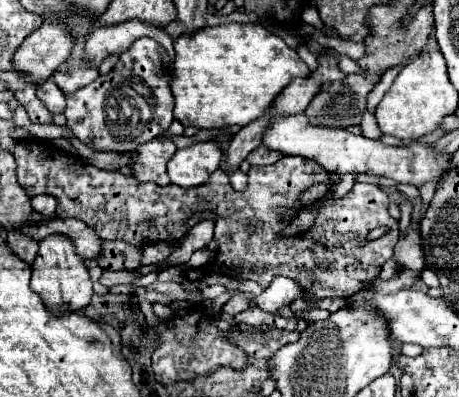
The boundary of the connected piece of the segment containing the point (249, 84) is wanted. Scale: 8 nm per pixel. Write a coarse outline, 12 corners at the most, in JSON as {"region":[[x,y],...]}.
{"region":[[261,24],[175,42],[173,116],[247,126],[293,78],[299,54]]}

